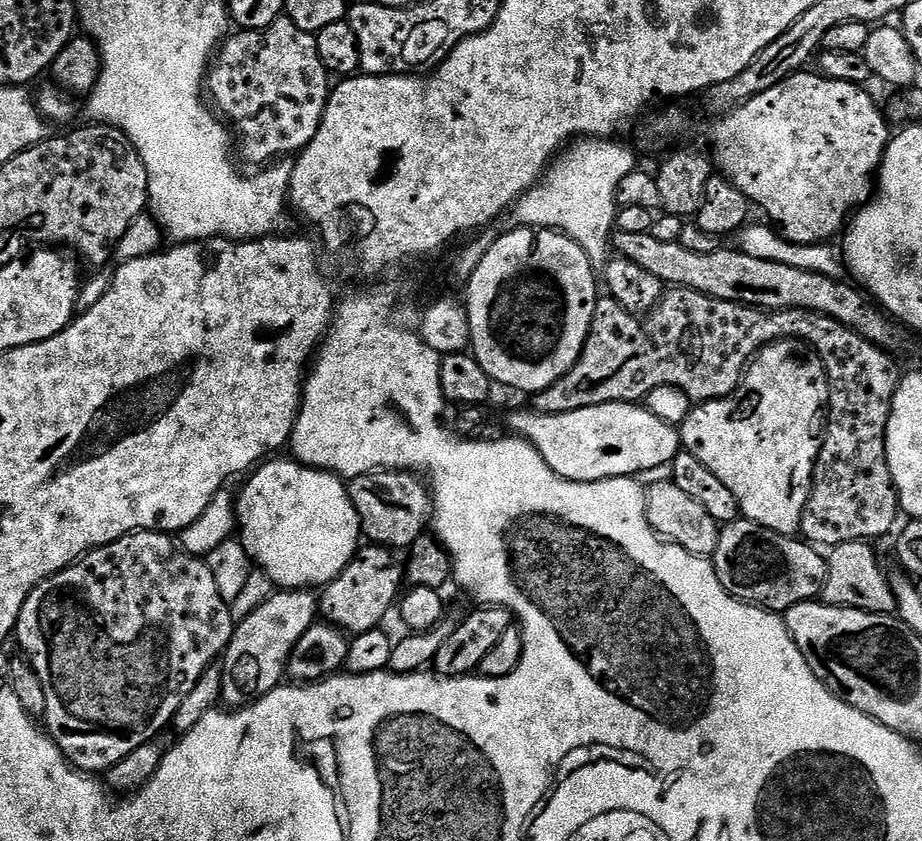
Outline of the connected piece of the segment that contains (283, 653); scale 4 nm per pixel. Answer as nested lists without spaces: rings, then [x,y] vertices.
[[[289,588],[273,591],[272,596],[266,598],[266,602],[262,602],[262,606],[258,606],[258,610],[254,610],[254,614],[239,621],[233,627],[232,640],[228,643],[228,649],[225,650],[222,657],[221,697],[223,703],[229,709],[235,710],[244,707],[245,704],[251,704],[253,700],[259,700],[266,693],[281,687],[283,680],[280,679],[285,679],[288,659],[294,646],[298,646],[298,638],[302,638],[302,634],[306,634],[306,630],[310,630],[310,626],[317,623],[317,620],[317,593],[307,588]]]

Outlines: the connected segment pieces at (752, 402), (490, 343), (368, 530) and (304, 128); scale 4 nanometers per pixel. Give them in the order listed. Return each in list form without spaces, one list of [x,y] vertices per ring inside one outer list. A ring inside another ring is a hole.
[[[792,338],[765,344],[752,357],[740,385],[729,396],[697,403],[678,425],[683,451],[694,454],[702,466],[708,467],[733,492],[734,498],[738,498],[741,517],[783,536],[796,536],[800,532],[802,514],[809,507],[812,481],[817,475],[816,459],[826,448],[824,412],[826,416],[832,398],[828,375],[819,356],[799,356],[799,347]]]
[[[516,226],[511,230],[513,232],[508,232],[505,236],[500,237],[497,235],[493,239],[492,244],[484,251],[484,256],[478,262],[478,266],[472,271],[472,275],[467,277],[468,300],[466,299],[466,307],[470,322],[470,338],[472,339],[470,352],[482,366],[482,370],[486,370],[488,377],[497,385],[505,384],[508,388],[517,388],[520,392],[535,394],[554,386],[554,382],[558,382],[558,378],[565,376],[574,366],[574,362],[578,362],[578,358],[586,346],[588,331],[596,313],[598,273],[592,269],[590,258],[582,250],[582,246],[578,246],[578,242],[574,242],[562,232],[557,232],[551,228],[525,228],[523,226]]]
[[[381,470],[351,477],[350,502],[358,510],[360,530],[373,545],[407,550],[419,536],[425,535],[432,518],[432,493],[419,475],[408,470]]]
[[[281,18],[265,28],[250,28],[237,33],[221,43],[209,67],[206,96],[211,107],[234,129],[238,152],[244,155],[245,162],[256,164],[252,166],[268,166],[281,158],[288,158],[288,155],[299,154],[312,141],[314,134],[318,134],[318,126],[328,105],[330,74],[326,66],[322,66],[322,58],[318,58],[315,35],[298,30],[292,20]]]

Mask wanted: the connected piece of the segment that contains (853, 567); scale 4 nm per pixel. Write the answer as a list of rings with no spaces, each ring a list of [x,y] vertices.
[[[855,540],[837,544],[827,553],[828,573],[822,593],[823,603],[833,604],[836,608],[857,608],[863,612],[895,613],[896,599],[889,573],[884,573],[872,548],[875,547],[867,540]]]

